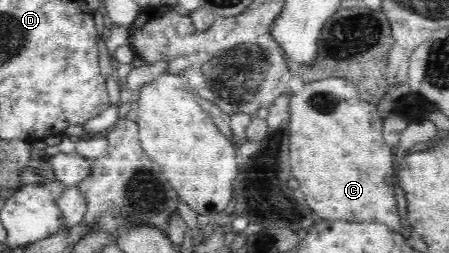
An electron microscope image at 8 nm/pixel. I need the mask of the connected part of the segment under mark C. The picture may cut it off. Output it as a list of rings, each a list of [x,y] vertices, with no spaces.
[[[327,78],[327,80],[316,80],[312,83],[305,83],[303,90],[292,93],[290,96],[290,135],[289,135],[289,156],[293,176],[298,180],[300,189],[304,194],[305,206],[312,212],[321,216],[325,220],[345,220],[345,221],[376,221],[385,224],[395,232],[401,230],[399,214],[397,214],[397,202],[395,202],[395,170],[393,170],[393,156],[391,148],[383,140],[384,119],[379,117],[376,101],[363,100],[358,91],[357,85],[350,80],[343,78]]]

